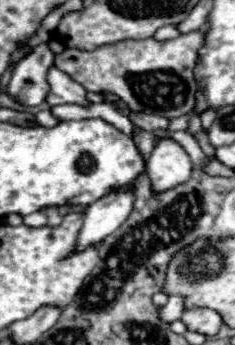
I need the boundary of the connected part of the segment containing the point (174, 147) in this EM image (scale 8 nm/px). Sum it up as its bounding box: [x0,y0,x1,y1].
[145,140,193,192]

